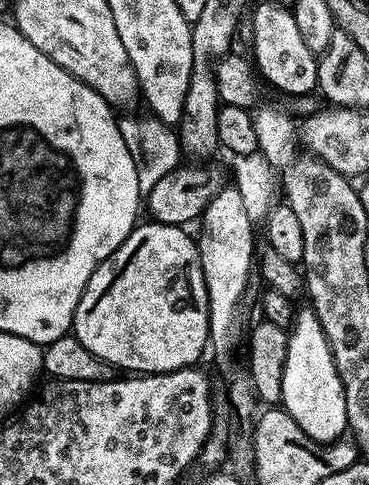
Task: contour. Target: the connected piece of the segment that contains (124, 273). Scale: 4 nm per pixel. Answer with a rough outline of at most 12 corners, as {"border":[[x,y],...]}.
{"border":[[142,221],[91,272],[72,329],[118,371],[200,363],[189,232]]}

